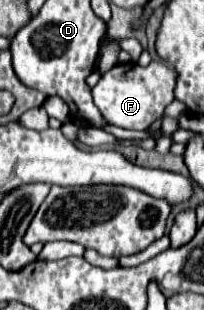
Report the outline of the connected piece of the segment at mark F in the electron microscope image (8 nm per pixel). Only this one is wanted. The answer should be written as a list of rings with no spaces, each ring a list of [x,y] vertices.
[[[126,62],[116,64],[116,68],[104,72],[100,82],[92,88],[92,96],[106,124],[114,124],[128,130],[146,130],[162,118],[164,108],[174,100],[174,86],[176,72],[164,62],[150,62],[150,66],[146,68],[134,62]]]

